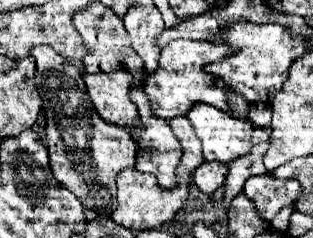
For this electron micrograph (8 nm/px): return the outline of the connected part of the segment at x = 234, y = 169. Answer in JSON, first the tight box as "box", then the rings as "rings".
{"box":[225,141,269,207],"rings":[[[269,141],[255,145],[255,149],[251,149],[247,155],[237,157],[231,165],[229,165],[229,173],[227,173],[227,185],[225,185],[225,207],[229,207],[231,199],[243,191],[243,185],[249,177],[253,175],[263,175],[267,173],[265,165],[263,165],[263,155],[269,149]]]}

